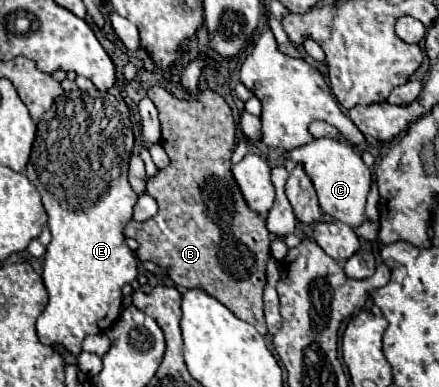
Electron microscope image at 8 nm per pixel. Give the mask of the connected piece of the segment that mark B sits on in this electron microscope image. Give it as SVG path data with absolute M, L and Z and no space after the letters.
M151 86L147 96L159 110L161 120L161 142L165 152L171 158L171 164L159 170L149 182L147 192L157 200L159 212L145 220L127 222L125 236L131 236L139 242L137 258L141 262L151 260L157 266L167 270L167 278L173 280L175 286L181 288L201 288L221 304L227 304L235 316L247 320L257 328L261 336L267 334L265 314L263 314L263 286L265 286L265 266L271 258L269 252L269 230L265 228L265 220L253 212L231 174L231 154L235 148L235 122L231 116L229 104L217 92L205 88L197 94L197 98L177 98L163 86Z

